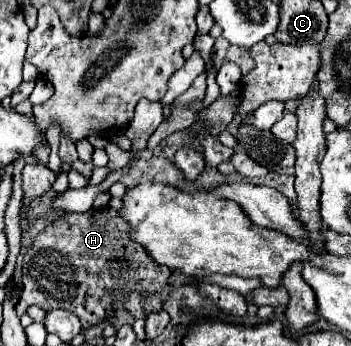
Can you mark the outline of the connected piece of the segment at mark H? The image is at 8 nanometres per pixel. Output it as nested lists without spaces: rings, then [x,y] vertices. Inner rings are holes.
[[[112,208],[104,210],[90,210],[84,214],[68,214],[52,224],[48,224],[30,244],[30,248],[24,254],[22,260],[22,294],[20,302],[16,304],[16,314],[22,316],[30,304],[40,306],[42,310],[52,310],[52,308],[64,308],[76,314],[82,322],[82,328],[88,328],[92,324],[110,320],[112,316],[112,290],[116,288],[136,288],[140,292],[160,292],[170,278],[174,270],[168,266],[160,266],[152,260],[148,252],[144,252],[142,244],[132,242],[128,236],[128,222]],[[116,262],[130,262],[132,268],[130,272],[120,272]]]

